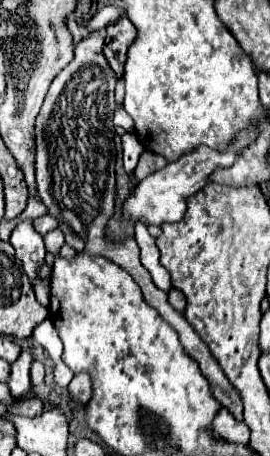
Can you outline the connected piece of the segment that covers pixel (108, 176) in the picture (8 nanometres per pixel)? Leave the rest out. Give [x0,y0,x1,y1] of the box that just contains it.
[35,31,243,419]

